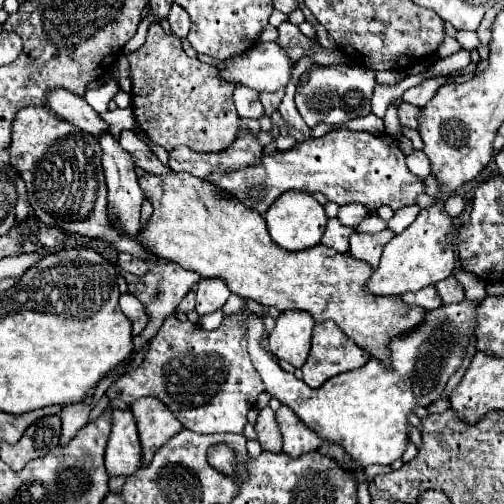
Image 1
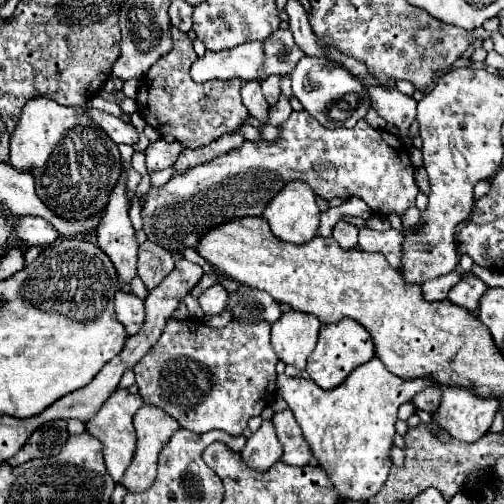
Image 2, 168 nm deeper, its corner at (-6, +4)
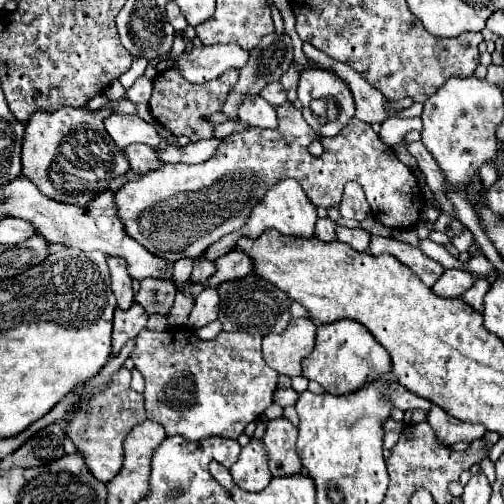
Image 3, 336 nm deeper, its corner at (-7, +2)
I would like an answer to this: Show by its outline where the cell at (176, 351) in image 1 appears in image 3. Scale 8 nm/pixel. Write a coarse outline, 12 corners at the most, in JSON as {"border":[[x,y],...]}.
{"border":[[143,330],[167,436],[237,438],[273,404],[259,334]]}

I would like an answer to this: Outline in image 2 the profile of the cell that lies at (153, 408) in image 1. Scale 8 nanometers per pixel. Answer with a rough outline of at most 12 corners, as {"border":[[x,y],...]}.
{"border":[[150,404],[134,416],[136,452],[118,484],[144,492],[178,422]]}

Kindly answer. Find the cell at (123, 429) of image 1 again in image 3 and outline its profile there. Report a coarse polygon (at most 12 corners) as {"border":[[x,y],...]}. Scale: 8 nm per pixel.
{"border":[[121,368],[77,404],[65,430],[93,476],[123,466],[123,440],[145,420]]}

